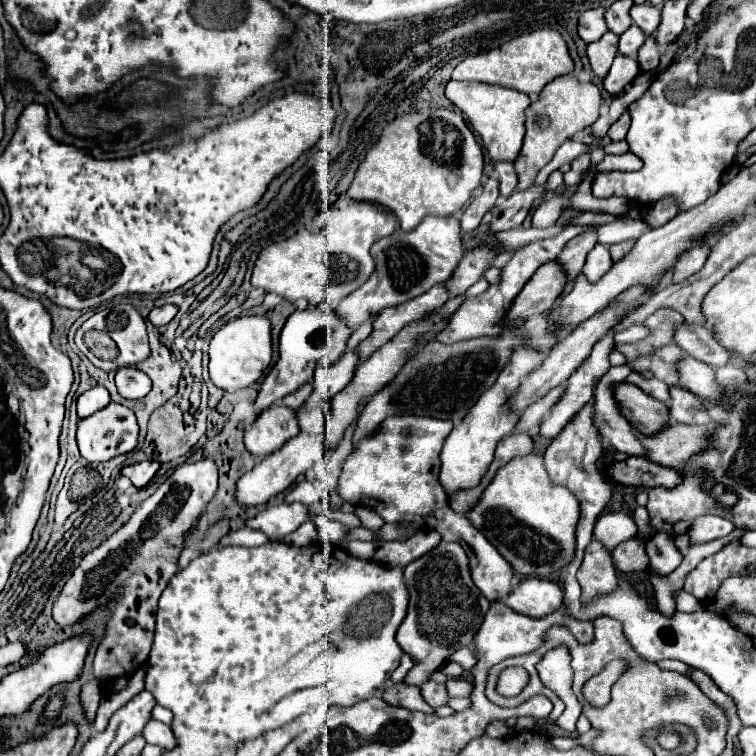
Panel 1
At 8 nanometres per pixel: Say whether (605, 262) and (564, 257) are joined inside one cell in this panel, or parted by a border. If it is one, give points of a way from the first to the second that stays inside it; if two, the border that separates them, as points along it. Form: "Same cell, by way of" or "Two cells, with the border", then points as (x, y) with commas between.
Two cells, with the border (582, 273), (582, 269), (585, 265), (587, 254), (595, 247), (595, 244), (598, 243)

